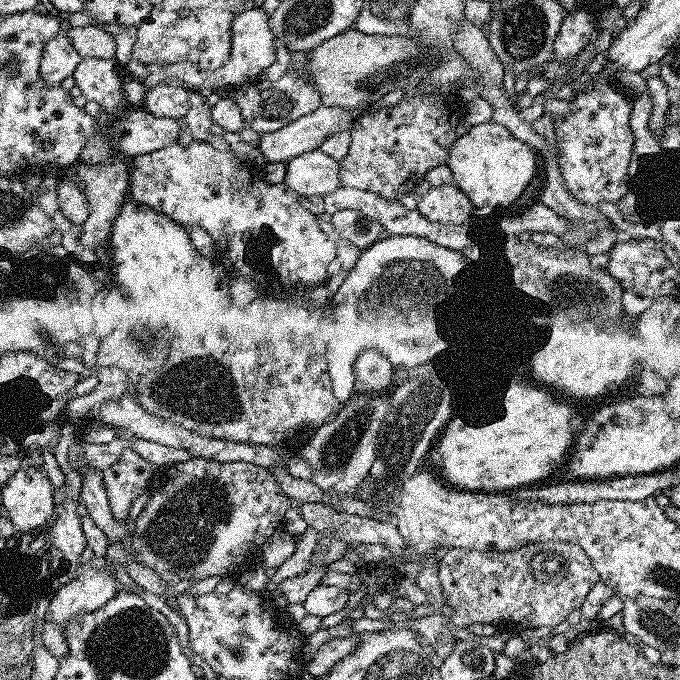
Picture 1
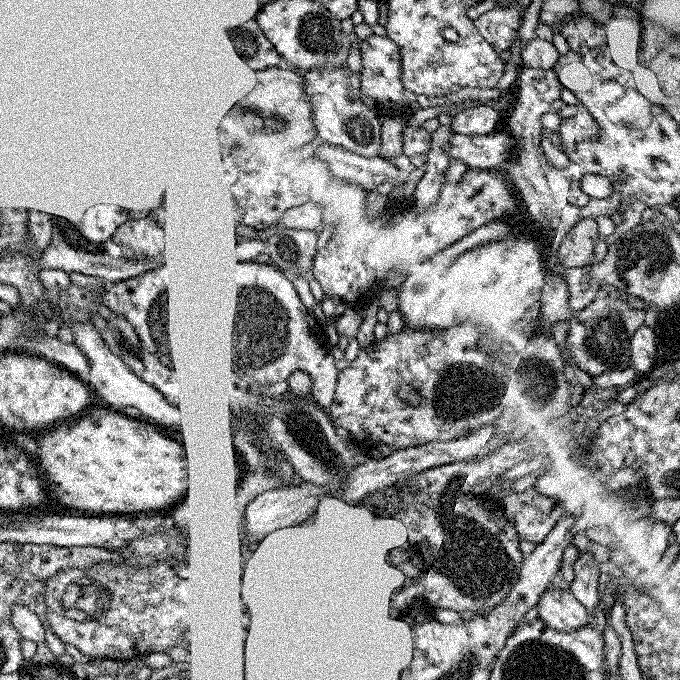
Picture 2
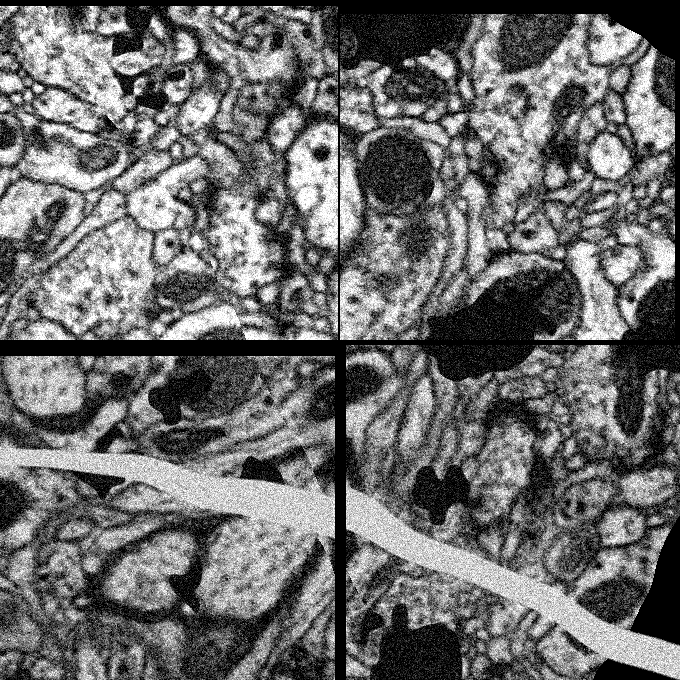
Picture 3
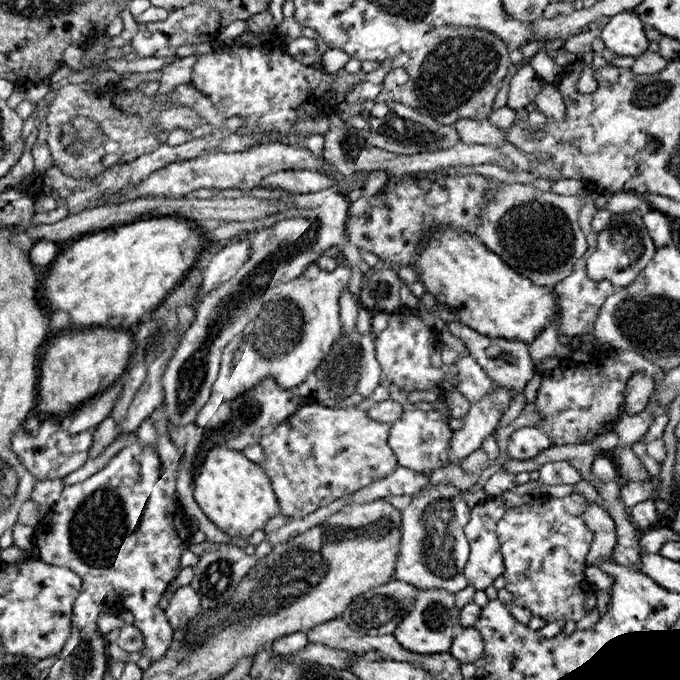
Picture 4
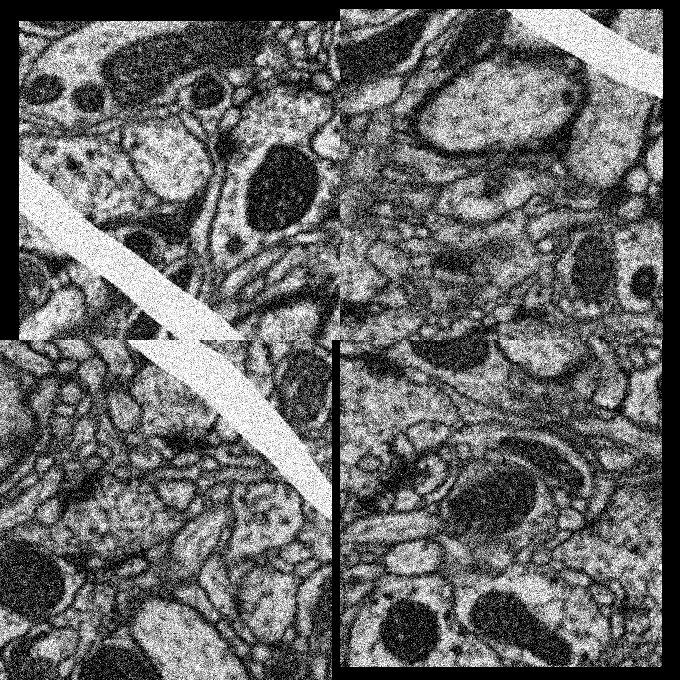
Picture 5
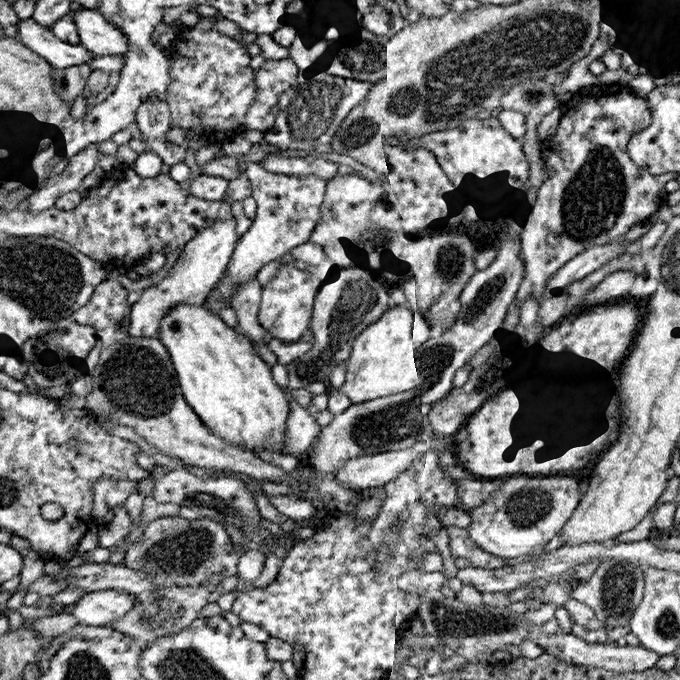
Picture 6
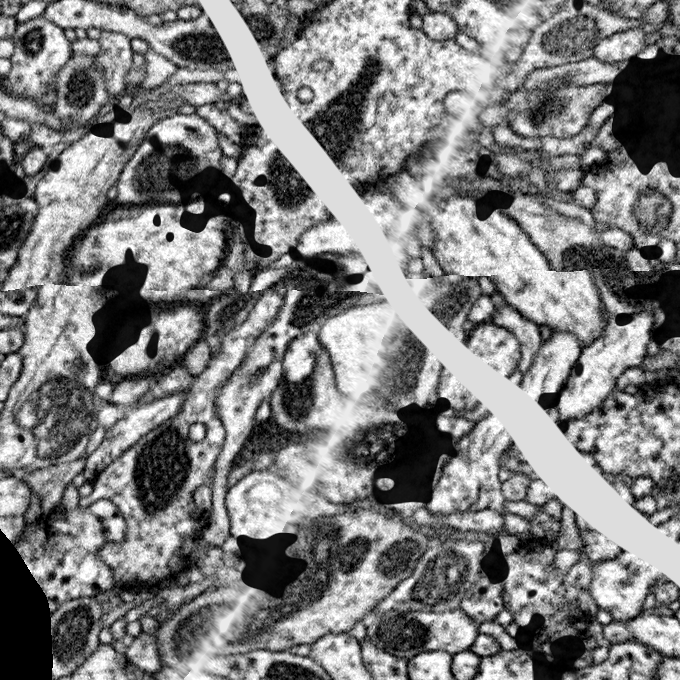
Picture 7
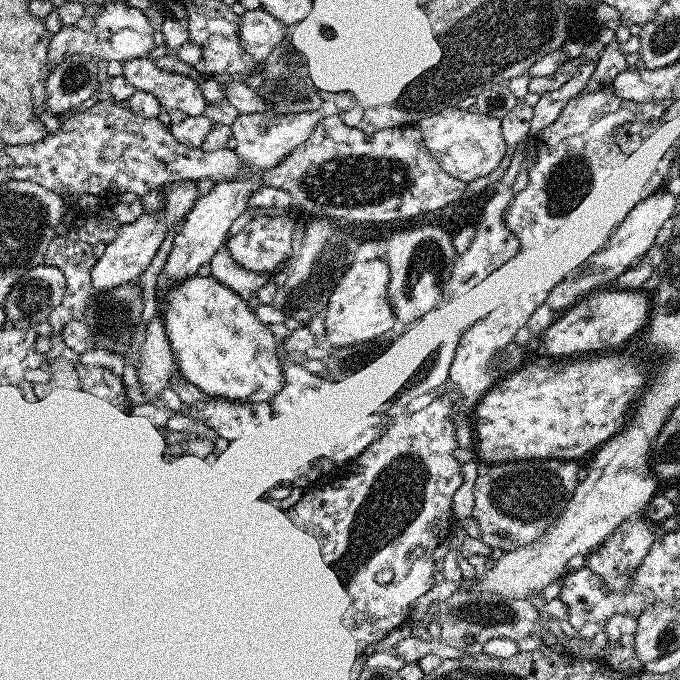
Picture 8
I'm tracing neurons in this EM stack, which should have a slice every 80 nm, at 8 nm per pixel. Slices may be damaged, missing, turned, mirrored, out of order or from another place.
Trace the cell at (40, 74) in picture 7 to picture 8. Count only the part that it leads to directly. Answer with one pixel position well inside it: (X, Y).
(660, 631)

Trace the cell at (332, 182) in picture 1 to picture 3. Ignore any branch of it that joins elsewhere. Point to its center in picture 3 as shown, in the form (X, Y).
(154, 206)

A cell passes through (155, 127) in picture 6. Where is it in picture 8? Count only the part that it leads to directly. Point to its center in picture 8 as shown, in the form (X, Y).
(173, 91)

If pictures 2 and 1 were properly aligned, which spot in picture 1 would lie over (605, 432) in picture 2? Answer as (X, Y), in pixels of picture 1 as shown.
(70, 390)

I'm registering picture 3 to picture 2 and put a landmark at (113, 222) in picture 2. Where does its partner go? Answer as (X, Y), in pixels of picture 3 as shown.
(78, 383)

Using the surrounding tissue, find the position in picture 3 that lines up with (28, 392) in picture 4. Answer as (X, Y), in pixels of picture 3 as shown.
(106, 611)

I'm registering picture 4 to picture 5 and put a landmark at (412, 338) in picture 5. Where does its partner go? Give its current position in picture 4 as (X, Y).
(149, 25)

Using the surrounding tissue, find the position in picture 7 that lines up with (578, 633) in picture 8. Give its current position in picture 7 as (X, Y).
(124, 33)

